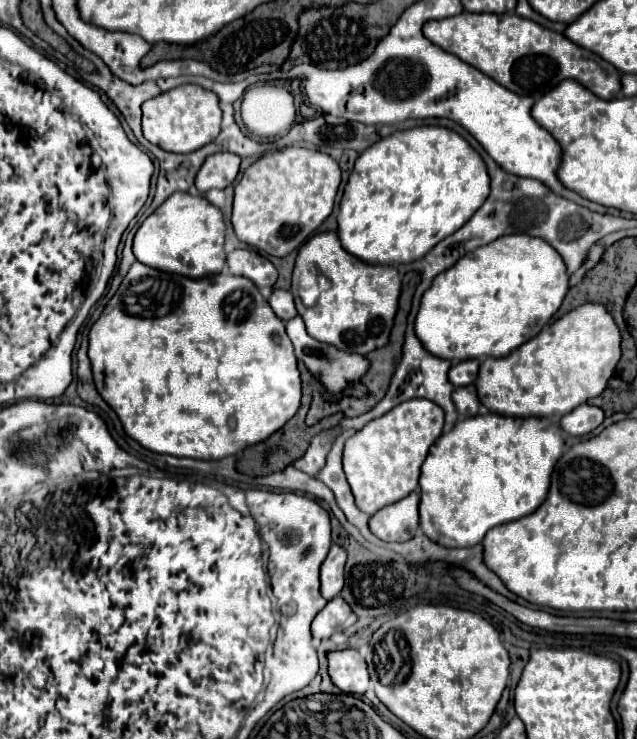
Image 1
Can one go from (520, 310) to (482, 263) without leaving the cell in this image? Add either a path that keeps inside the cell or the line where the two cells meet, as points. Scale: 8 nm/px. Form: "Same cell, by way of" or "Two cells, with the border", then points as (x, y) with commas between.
Same cell, by way of (526, 272), (496, 259)

